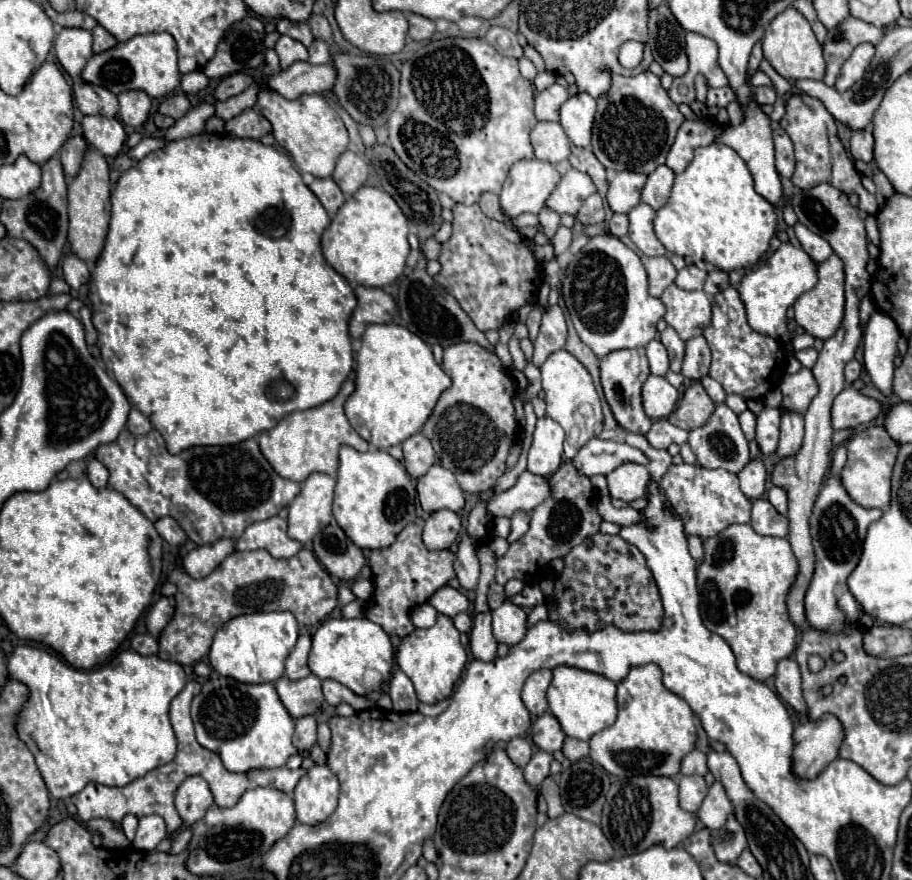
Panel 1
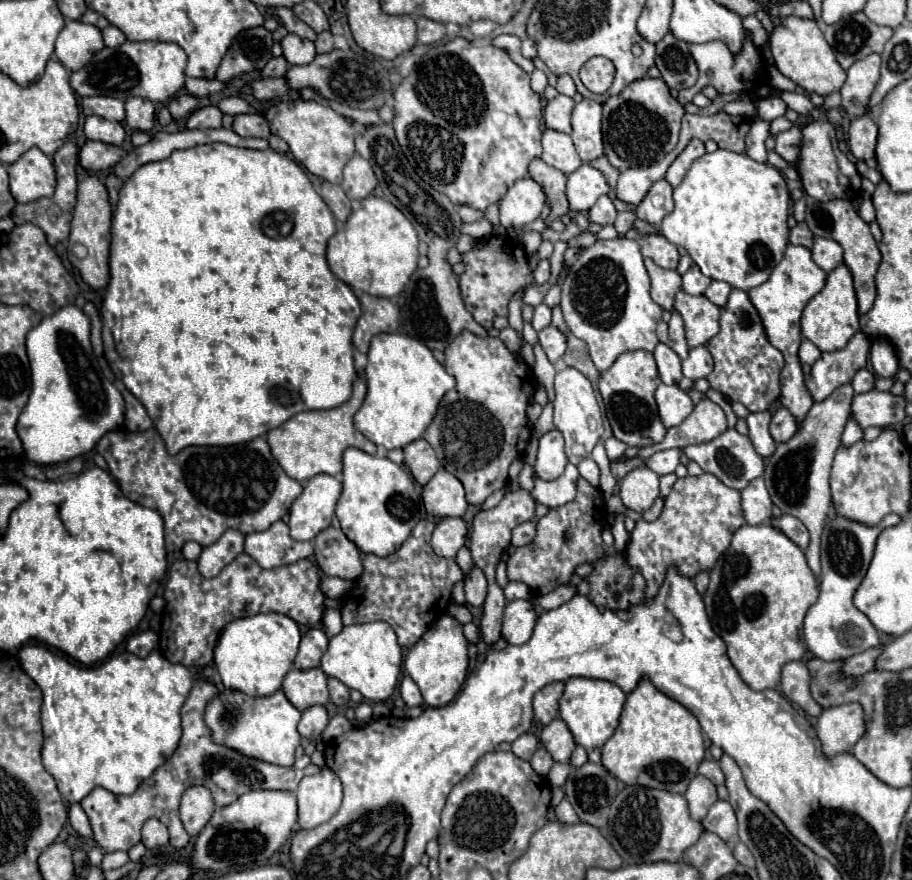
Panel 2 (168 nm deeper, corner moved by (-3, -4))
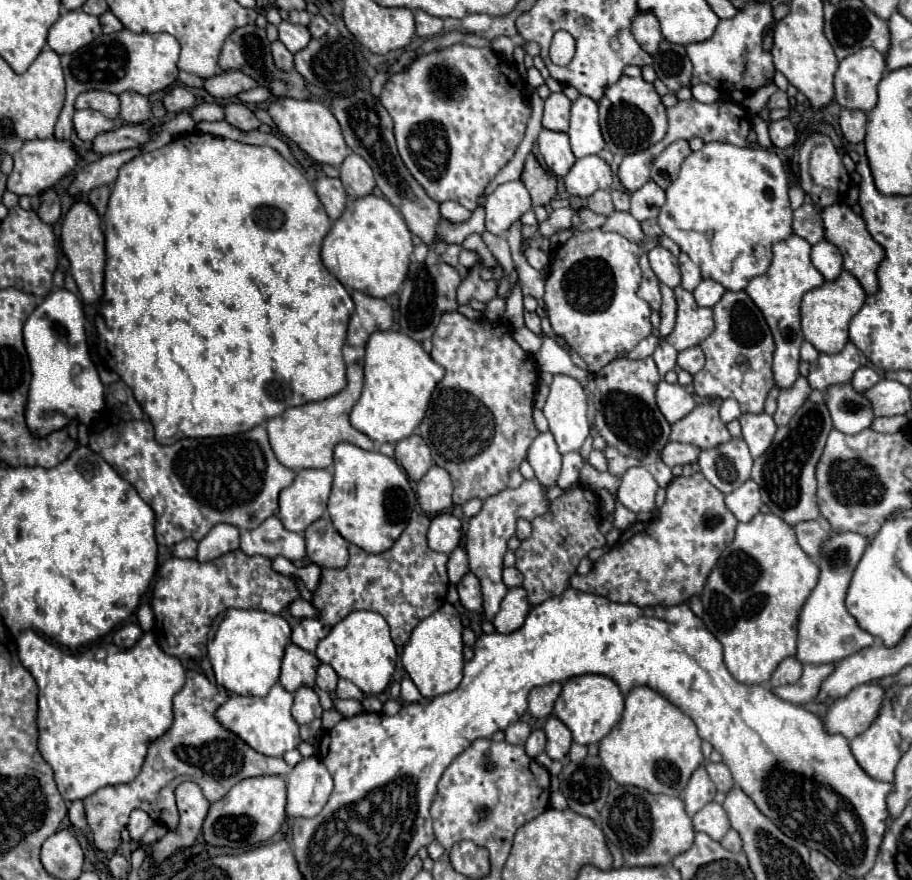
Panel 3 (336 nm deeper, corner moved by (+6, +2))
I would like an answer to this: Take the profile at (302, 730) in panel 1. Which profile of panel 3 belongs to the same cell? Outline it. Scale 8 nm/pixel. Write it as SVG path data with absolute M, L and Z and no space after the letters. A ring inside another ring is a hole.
M301 687L295 691L295 703L293 703L293 719L299 725L309 725L313 719L319 719L323 713L319 705L319 697L309 687Z

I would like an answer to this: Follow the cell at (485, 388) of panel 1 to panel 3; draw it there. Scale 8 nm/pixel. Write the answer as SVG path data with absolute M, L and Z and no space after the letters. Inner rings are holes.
M455 311L455 313L445 313L445 315L441 317L441 323L439 323L439 327L435 329L435 335L431 337L431 341L433 341L431 357L433 357L435 363L439 363L439 365L445 369L445 377L437 383L437 387L435 387L435 391L433 391L433 395L431 395L429 409L427 409L427 413L425 413L425 419L423 419L421 425L419 425L419 435L423 435L425 443L429 445L433 461L435 461L439 467L447 469L447 473L451 475L451 481L453 481L453 487L455 487L455 491L453 491L453 503L463 505L465 501L469 501L469 499L473 499L473 497L479 497L481 501L485 501L487 497L491 497L491 495L495 495L495 493L499 493L501 489L507 487L509 471L511 471L511 469L517 469L519 463L527 457L527 449L529 449L531 441L535 439L535 435L539 433L539 431L535 429L535 423L533 423L533 417L531 417L533 395L535 395L535 387L537 387L537 379L539 379L537 365L535 365L533 357L527 355L527 353L515 343L513 331L511 331L511 327L509 327L507 323L505 323L505 327L503 327L503 323L499 323L499 321L487 321L487 319L483 319L483 321L469 321L467 317L463 317L463 315L457 313L457 311Z

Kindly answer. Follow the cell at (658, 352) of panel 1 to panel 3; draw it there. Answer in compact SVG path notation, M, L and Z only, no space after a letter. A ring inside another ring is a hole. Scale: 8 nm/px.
M659 341L659 345L655 347L655 353L653 353L651 357L653 357L653 361L655 361L661 377L665 377L665 373L671 371L671 369L675 367L675 363L677 363L677 361L675 361L675 359L677 359L677 351L675 351L675 347L673 347L671 343L667 343L667 341Z

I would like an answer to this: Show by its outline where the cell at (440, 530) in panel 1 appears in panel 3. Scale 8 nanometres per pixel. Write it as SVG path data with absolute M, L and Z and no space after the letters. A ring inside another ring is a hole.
M439 513L433 517L427 533L427 543L433 551L451 553L461 541L461 521L453 513Z

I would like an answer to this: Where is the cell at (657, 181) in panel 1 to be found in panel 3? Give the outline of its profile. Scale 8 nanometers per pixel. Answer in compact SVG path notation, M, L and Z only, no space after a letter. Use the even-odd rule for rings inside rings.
M649 181L641 189L631 193L631 211L629 213L637 221L653 219L659 215L663 203L665 203L665 191L655 181Z

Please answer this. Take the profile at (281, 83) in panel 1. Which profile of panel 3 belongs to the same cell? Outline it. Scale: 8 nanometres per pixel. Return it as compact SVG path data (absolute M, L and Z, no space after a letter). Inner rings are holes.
M227 71L225 75L213 75L205 81L205 89L217 99L237 97L243 91L257 87L257 81L241 71Z

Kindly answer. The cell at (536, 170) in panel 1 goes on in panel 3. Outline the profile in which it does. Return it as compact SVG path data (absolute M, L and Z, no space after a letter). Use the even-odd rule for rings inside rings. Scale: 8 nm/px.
M523 181L499 185L485 201L485 227L493 235L503 235L513 221L531 209L531 197Z

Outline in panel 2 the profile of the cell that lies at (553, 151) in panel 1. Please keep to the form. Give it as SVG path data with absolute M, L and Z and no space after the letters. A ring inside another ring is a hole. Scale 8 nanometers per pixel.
M546 129L546 133L542 135L542 147L544 147L542 159L566 175L570 175L572 171L576 171L582 165L578 153L574 149L572 137L566 133Z

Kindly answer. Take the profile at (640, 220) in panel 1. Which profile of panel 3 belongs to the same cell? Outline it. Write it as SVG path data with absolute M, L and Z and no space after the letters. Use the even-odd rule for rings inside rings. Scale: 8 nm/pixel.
M661 245L653 247L649 251L649 263L661 283L665 283L667 287L679 285L679 281L681 281L679 265L675 265L675 257L665 247L661 247Z

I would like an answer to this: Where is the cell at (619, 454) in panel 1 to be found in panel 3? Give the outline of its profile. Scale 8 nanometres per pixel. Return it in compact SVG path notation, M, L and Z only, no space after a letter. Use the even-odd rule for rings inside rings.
M667 443L665 449L661 451L661 461L669 467L687 465L687 463L695 463L697 455L699 455L699 447L691 447L685 443Z

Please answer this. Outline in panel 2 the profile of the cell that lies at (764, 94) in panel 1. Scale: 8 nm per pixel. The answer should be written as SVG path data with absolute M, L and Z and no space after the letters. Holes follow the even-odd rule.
M768 97L768 99L758 101L758 119L762 121L774 121L786 111L788 111L788 105L780 97Z

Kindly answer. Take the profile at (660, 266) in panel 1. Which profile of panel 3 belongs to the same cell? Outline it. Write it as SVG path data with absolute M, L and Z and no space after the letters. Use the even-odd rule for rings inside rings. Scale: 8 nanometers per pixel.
M645 253L641 255L641 271L643 271L643 281L641 281L641 287L639 287L639 297L645 299L655 311L659 311L659 307L661 307L659 279L657 279L657 275L653 273L653 269L651 269L651 265L649 265Z

